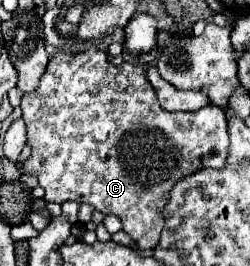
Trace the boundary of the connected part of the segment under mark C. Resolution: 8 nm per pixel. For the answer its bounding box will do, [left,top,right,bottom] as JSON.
[21,46,229,248]

